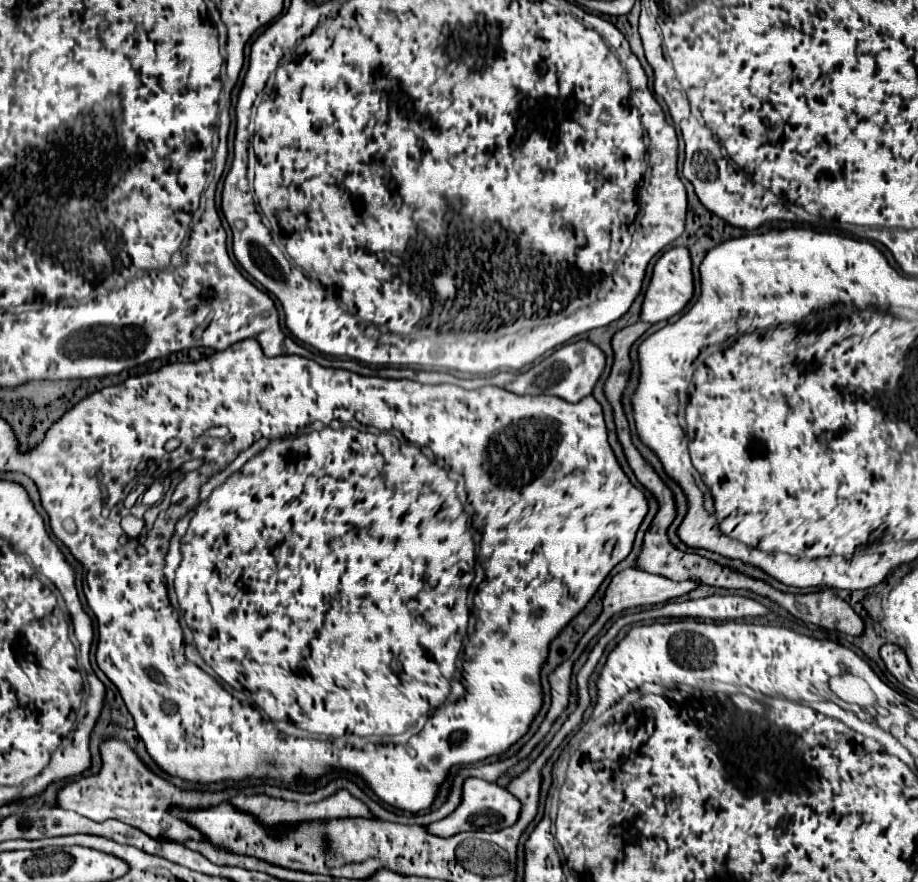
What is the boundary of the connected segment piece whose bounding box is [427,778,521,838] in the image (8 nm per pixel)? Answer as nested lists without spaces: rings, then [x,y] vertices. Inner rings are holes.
[[[467,778],[463,782],[463,798],[459,802],[459,806],[445,818],[433,822],[427,826],[427,832],[433,836],[441,836],[441,838],[449,838],[455,836],[459,832],[497,832],[501,828],[511,826],[517,816],[519,816],[521,804],[515,796],[511,796],[505,788],[493,784],[493,782],[485,782],[481,778]]]

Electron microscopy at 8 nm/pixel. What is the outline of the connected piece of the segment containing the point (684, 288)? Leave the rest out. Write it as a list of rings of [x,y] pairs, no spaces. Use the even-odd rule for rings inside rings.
[[[671,248],[657,260],[657,264],[653,268],[653,276],[651,276],[649,288],[645,292],[645,300],[641,304],[639,320],[649,322],[649,324],[669,320],[671,316],[675,316],[677,312],[681,312],[687,306],[691,296],[693,296],[693,274],[691,274],[689,252],[685,248]]]

